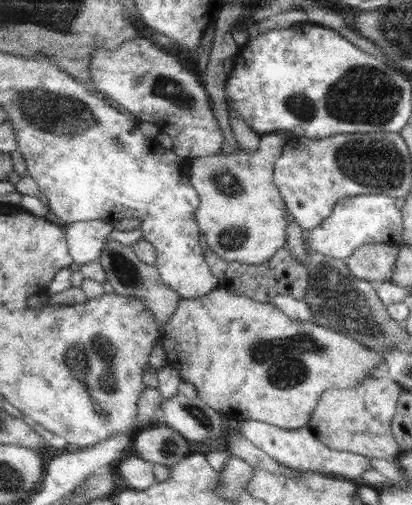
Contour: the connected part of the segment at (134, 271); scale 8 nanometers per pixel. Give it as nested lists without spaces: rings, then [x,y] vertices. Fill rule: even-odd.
[[[110,235],[106,237],[106,243],[102,247],[99,264],[106,274],[106,281],[113,287],[113,292],[120,296],[134,296],[144,301],[158,322],[159,331],[163,329],[182,298],[168,289],[168,286],[159,278],[155,266],[146,265],[140,261],[131,246],[119,243]]]

